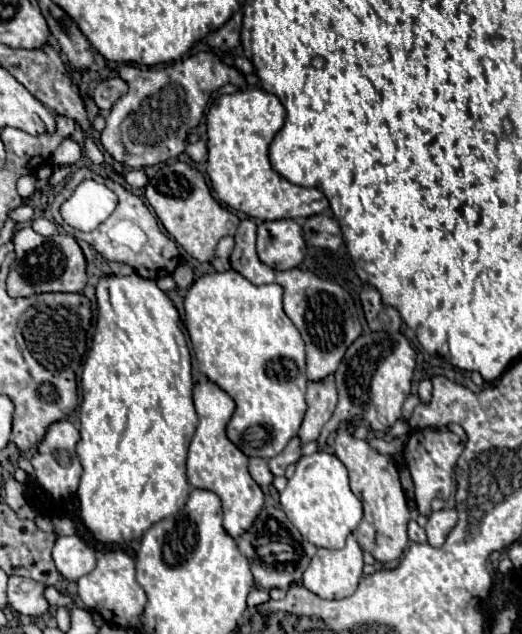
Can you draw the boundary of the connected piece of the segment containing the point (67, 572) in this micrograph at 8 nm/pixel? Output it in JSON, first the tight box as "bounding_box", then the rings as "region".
{"bounding_box":[51,537,95,581],"region":[[[57,537],[51,557],[57,571],[71,581],[87,575],[95,567],[95,549],[85,545],[79,537]]]}

